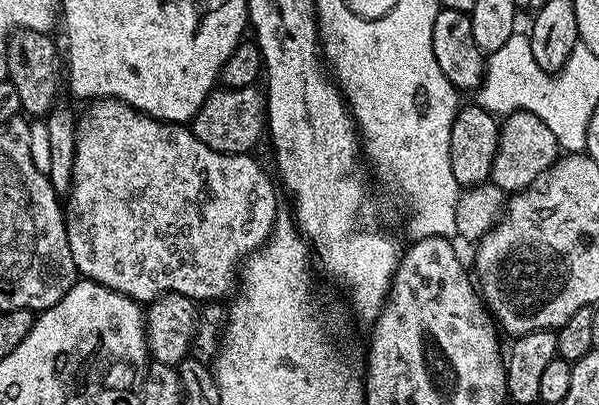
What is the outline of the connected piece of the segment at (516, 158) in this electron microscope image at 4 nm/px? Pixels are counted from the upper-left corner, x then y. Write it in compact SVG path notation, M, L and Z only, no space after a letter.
M511 113L501 122L498 130L496 159L492 163L490 181L513 195L522 189L529 189L538 178L543 177L560 156L560 146L556 135L548 131L548 126L540 123L531 113Z

